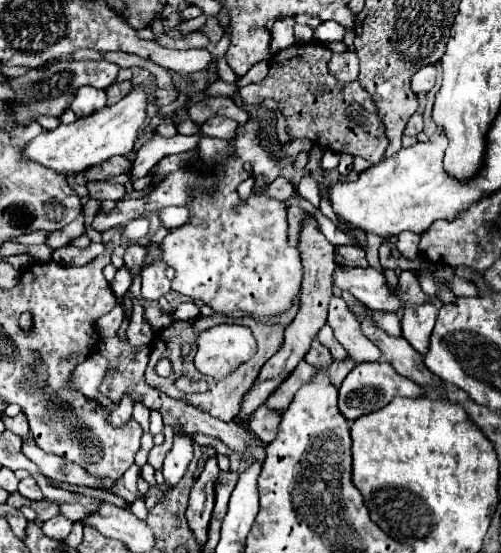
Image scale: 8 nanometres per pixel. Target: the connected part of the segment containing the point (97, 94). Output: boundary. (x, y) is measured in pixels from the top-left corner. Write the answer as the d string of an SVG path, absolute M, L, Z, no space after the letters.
M81 87L75 93L73 103L69 105L69 109L77 115L77 117L87 117L91 113L95 113L97 109L105 107L107 103L107 95L103 89L95 89L95 87Z

